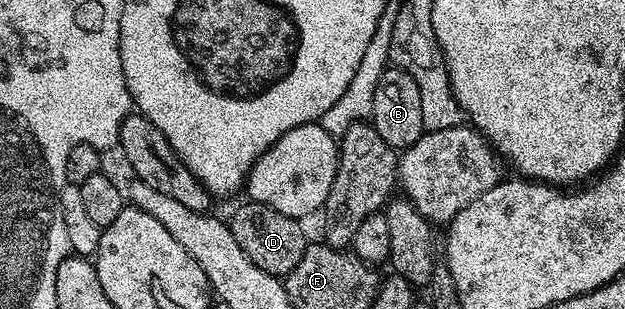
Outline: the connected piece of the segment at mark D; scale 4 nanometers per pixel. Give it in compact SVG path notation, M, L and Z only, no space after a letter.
M245 200L245 203L233 214L233 219L227 222L231 236L235 236L235 241L239 243L239 248L247 252L247 260L255 264L255 268L263 268L263 272L276 274L278 276L288 276L303 260L303 252L307 245L305 230L300 221L291 216L283 216L283 212L275 212L262 202Z

